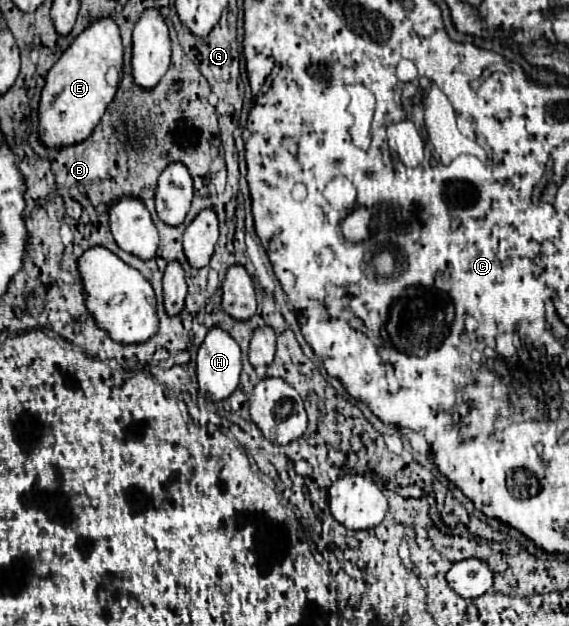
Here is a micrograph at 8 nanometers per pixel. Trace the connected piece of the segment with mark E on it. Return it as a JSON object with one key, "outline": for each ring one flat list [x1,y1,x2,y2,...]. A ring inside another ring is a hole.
{"outline":[[99,19,91,23,47,71,39,101,39,141,43,145,51,149,69,147,85,141,93,133,117,91,115,87,107,85,105,79,111,67,117,71,123,67,119,27,113,19]]}

